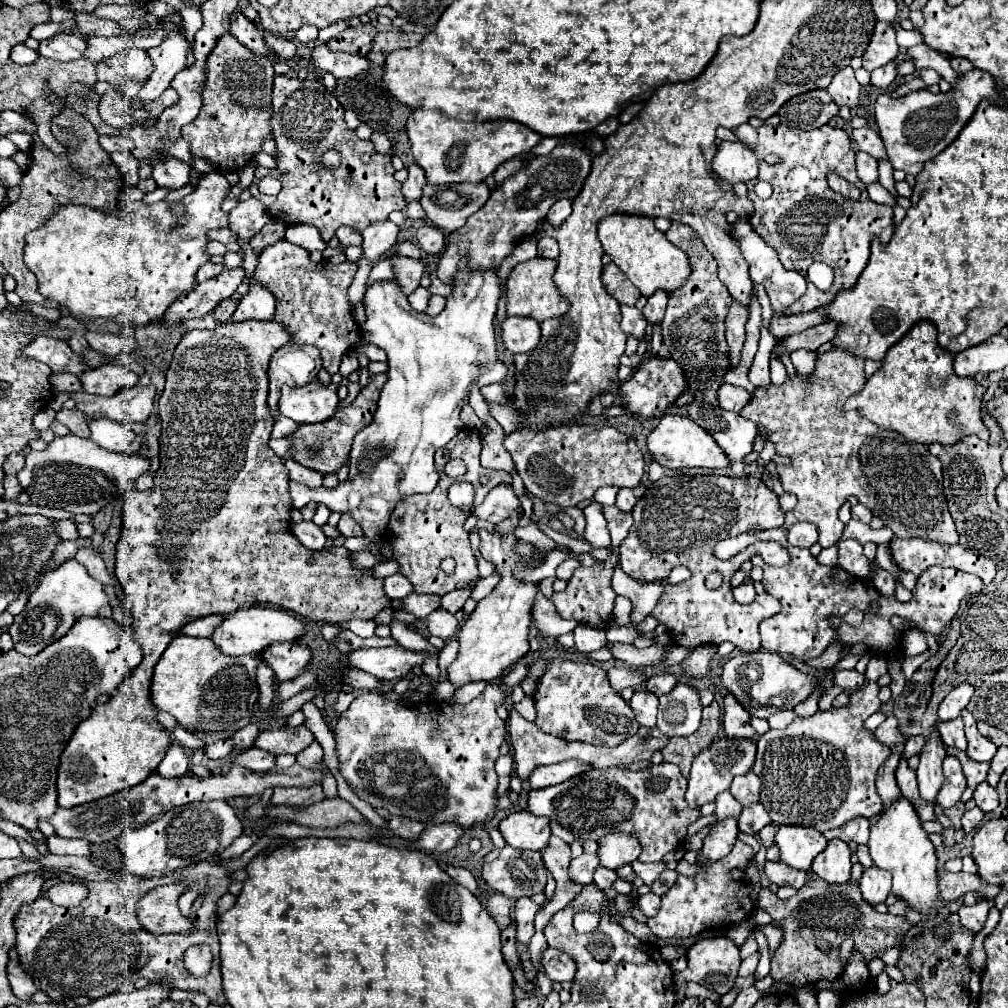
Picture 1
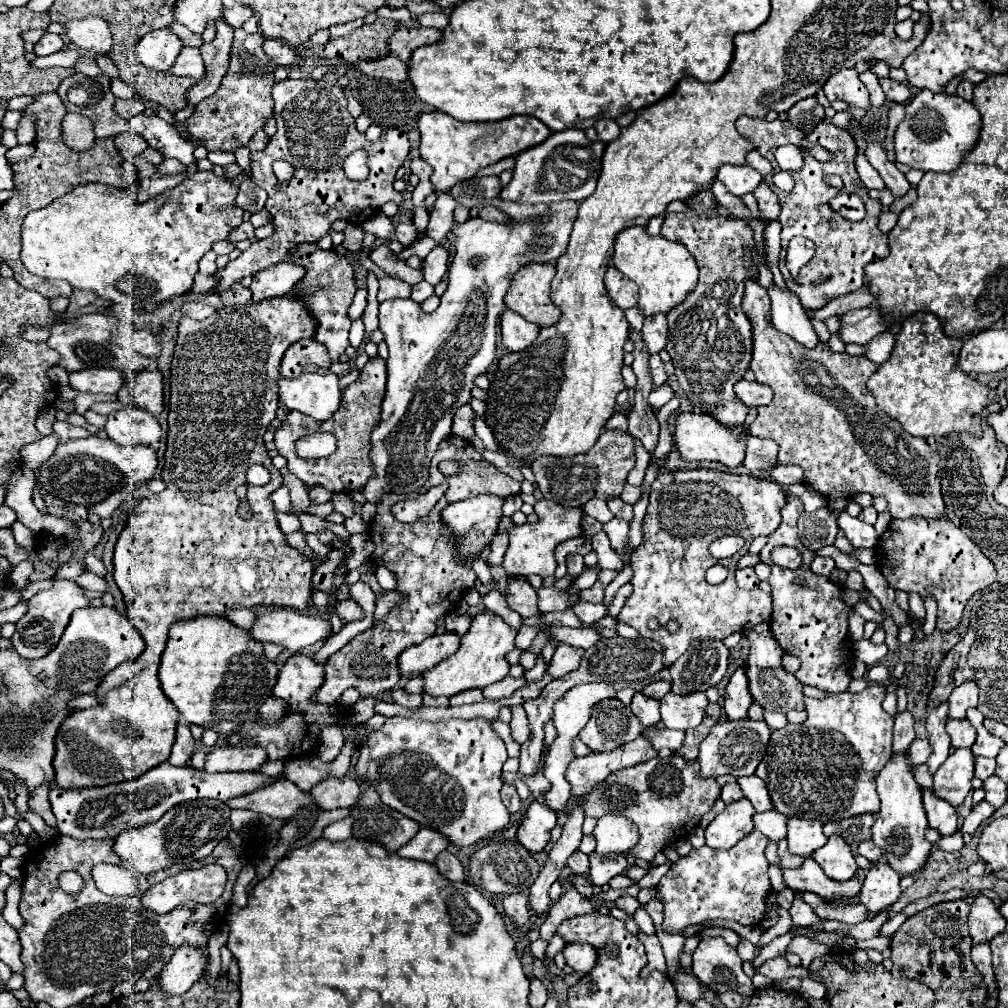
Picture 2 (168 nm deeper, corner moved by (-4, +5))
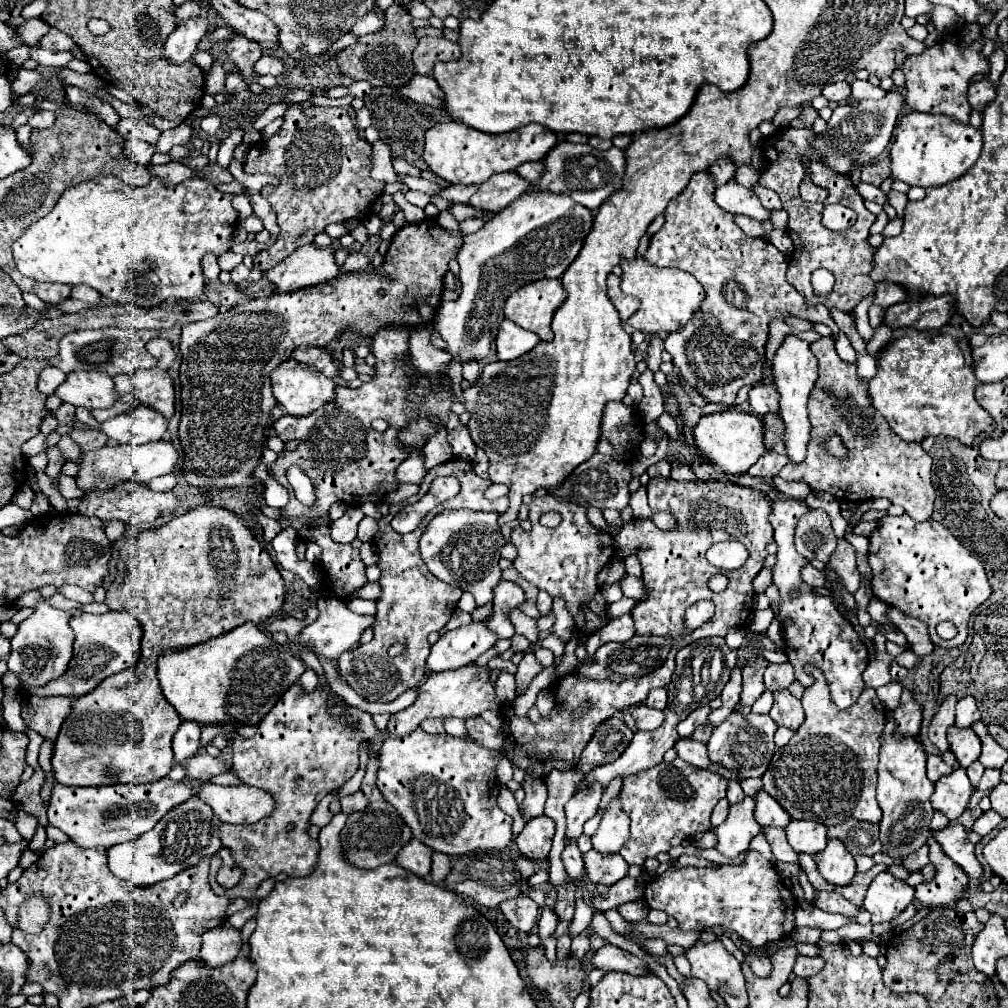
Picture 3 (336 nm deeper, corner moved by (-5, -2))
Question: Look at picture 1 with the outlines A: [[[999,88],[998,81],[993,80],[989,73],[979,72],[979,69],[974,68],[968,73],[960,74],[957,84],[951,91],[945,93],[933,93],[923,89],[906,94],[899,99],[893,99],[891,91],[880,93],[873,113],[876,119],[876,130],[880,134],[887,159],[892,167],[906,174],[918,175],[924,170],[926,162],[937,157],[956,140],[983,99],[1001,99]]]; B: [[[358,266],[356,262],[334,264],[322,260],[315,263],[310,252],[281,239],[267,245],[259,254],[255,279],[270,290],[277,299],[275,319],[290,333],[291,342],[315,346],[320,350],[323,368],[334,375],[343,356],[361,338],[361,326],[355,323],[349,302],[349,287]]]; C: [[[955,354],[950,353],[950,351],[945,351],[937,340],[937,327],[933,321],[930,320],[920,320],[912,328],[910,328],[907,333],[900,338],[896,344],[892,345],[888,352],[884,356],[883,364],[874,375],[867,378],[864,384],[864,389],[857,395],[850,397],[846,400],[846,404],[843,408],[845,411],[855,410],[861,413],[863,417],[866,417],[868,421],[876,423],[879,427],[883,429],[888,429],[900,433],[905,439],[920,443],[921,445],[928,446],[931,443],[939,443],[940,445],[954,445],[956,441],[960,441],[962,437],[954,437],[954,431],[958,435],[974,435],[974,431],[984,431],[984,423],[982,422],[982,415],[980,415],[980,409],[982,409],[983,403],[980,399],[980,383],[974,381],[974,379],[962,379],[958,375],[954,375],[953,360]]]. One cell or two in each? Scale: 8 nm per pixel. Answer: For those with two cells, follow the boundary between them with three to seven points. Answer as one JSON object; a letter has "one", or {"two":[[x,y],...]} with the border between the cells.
{"A":"one","B":"one","C":"one"}

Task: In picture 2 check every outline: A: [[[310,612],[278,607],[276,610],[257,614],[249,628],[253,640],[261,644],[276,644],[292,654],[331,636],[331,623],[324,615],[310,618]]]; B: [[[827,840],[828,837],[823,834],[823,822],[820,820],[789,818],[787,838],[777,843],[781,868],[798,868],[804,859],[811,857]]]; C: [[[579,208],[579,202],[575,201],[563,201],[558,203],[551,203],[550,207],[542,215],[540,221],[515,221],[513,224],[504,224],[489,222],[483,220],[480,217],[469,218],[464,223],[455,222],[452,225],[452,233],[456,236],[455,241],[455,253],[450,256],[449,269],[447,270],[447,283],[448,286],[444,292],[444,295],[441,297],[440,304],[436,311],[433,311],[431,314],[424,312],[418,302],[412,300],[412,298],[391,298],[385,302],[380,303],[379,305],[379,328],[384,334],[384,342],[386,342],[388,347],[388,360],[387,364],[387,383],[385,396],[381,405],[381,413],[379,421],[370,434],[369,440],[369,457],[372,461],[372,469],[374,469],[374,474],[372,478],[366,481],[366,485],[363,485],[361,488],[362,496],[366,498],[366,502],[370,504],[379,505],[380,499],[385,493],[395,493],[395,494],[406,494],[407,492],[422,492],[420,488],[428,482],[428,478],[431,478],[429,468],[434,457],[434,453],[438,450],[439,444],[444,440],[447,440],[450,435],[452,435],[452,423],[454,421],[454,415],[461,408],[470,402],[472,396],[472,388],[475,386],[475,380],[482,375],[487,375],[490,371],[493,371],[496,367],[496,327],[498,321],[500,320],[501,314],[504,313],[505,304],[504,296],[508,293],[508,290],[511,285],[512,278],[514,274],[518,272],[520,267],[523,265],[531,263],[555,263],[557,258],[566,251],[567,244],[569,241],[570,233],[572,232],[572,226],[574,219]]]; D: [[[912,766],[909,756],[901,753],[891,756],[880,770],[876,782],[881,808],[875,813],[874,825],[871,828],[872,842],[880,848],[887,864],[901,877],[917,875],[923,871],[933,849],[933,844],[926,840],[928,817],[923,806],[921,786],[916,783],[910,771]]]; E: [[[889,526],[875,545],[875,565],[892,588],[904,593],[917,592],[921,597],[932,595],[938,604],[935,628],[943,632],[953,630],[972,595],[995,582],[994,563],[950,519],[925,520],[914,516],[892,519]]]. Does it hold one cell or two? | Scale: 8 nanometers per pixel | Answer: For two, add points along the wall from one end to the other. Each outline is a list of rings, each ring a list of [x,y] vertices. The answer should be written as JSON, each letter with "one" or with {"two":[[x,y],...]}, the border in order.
{"A":"one","B":{"two":[[785,839],[787,849],[791,853],[805,858]]},"C":"one","D":"one","E":"one"}

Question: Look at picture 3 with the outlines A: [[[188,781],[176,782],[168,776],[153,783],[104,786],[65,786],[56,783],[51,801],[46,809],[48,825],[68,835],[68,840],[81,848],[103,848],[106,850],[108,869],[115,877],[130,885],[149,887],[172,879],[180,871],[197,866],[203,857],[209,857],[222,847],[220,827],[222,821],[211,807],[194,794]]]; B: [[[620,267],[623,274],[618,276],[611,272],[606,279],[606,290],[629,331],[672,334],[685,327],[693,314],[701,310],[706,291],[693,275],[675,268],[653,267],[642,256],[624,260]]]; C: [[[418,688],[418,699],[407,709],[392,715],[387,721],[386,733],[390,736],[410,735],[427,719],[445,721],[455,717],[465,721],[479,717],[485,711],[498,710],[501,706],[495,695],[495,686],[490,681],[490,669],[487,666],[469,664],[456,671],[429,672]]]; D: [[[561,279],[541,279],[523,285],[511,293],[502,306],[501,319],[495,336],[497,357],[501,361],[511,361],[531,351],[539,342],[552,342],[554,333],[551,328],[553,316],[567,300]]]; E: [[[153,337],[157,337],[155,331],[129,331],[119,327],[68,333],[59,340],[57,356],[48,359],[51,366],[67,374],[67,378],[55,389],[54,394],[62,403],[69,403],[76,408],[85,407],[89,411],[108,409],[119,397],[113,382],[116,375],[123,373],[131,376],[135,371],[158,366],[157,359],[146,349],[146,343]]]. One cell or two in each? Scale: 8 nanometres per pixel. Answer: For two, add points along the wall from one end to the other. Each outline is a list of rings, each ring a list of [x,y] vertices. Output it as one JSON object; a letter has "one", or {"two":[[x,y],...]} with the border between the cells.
{"A":{"two":[[194,795],[170,809],[151,830],[147,830],[132,840],[113,844],[105,849]]},"B":{"two":[[620,276],[620,288],[625,293],[635,296],[639,303],[636,311],[623,323]]},"C":"one","D":{"two":[[501,317],[508,318],[516,324],[531,330],[540,341]]},"E":{"two":[[67,374],[71,370],[76,369],[102,370],[112,378]]}}

